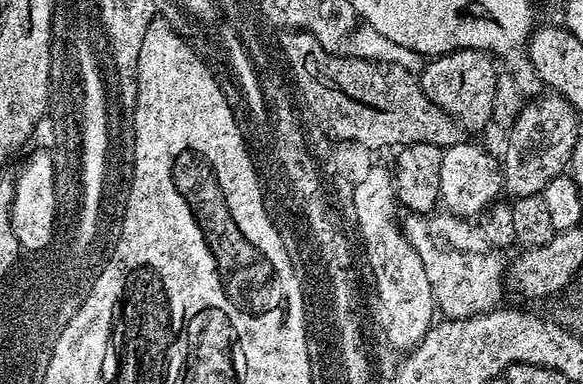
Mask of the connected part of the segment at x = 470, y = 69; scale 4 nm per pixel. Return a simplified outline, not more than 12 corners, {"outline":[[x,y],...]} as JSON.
{"outline":[[481,49],[427,61],[424,95],[459,129],[494,117],[499,66]]}

